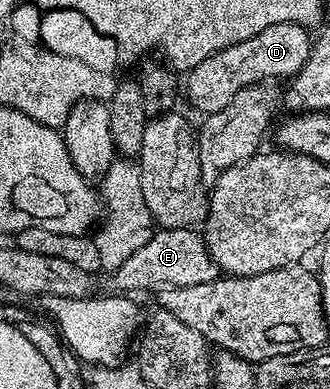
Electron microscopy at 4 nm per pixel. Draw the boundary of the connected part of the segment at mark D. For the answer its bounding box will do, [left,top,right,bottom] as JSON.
[187,23,313,116]

